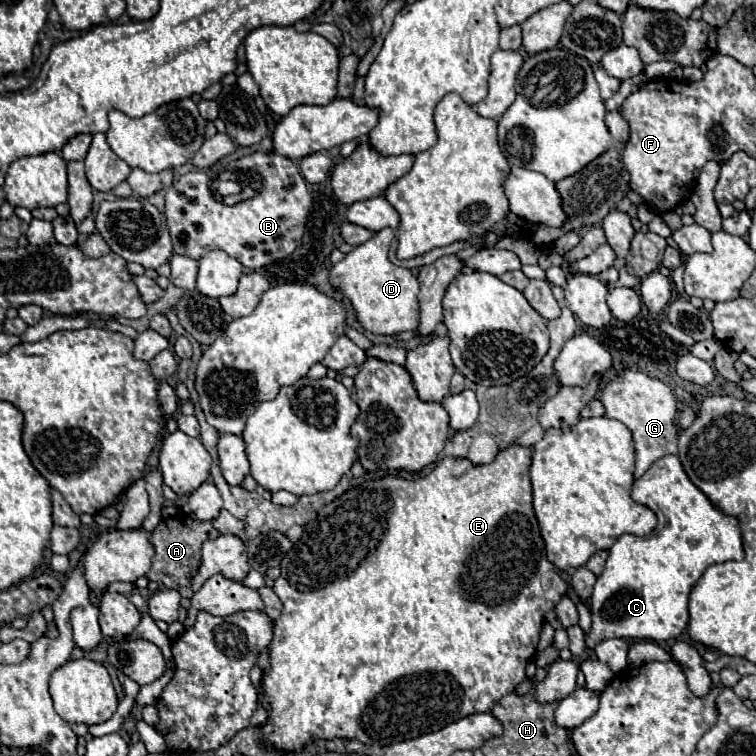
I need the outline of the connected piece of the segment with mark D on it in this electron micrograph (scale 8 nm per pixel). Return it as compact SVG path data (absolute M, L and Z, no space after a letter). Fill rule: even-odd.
M384 227L372 239L350 251L340 263L330 269L330 281L338 287L354 305L358 321L372 333L396 335L402 331L412 331L420 323L420 303L418 277L404 267L394 265L388 259L390 241L394 239L394 229Z

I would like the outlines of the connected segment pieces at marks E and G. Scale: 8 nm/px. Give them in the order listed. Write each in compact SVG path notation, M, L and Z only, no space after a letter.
M512 443L498 451L492 463L474 465L470 459L444 457L428 475L404 479L400 475L386 475L350 487L336 501L324 505L316 521L304 527L304 535L294 543L280 563L282 575L274 581L274 593L284 605L282 617L274 625L274 641L270 645L270 669L262 677L264 693L270 703L268 721L264 725L262 741L280 751L300 751L308 741L320 739L360 739L366 745L386 747L392 743L412 739L424 733L442 729L472 713L484 713L494 707L498 699L512 693L518 683L526 679L526 665L536 653L544 613L566 595L566 581L548 561L544 539L532 509L530 463L532 447Z
M624 371L616 379L612 379L604 391L600 401L606 407L606 417L622 421L634 435L636 449L636 473L634 477L642 477L648 467L664 455L678 453L678 427L676 427L676 399L668 385L652 379L640 371Z

